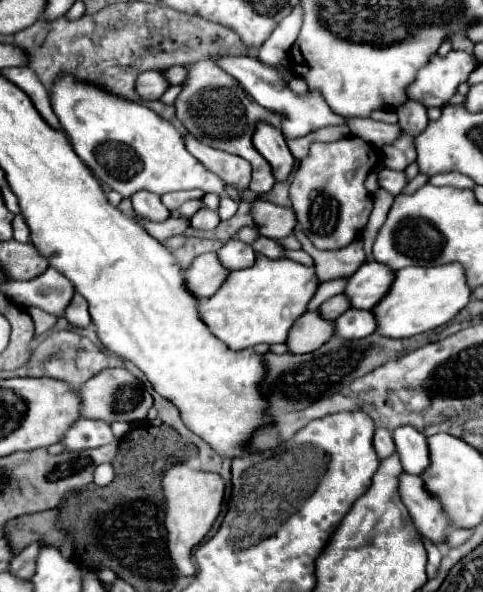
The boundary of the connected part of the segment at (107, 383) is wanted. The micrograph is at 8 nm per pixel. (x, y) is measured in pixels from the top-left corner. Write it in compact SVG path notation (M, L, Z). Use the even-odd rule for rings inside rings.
M105 369L101 373L97 373L93 379L89 379L81 389L81 415L87 419L103 419L107 423L113 421L143 421L149 413L149 409L153 407L153 397L149 395L149 391L143 387L143 383L131 375L127 369Z

